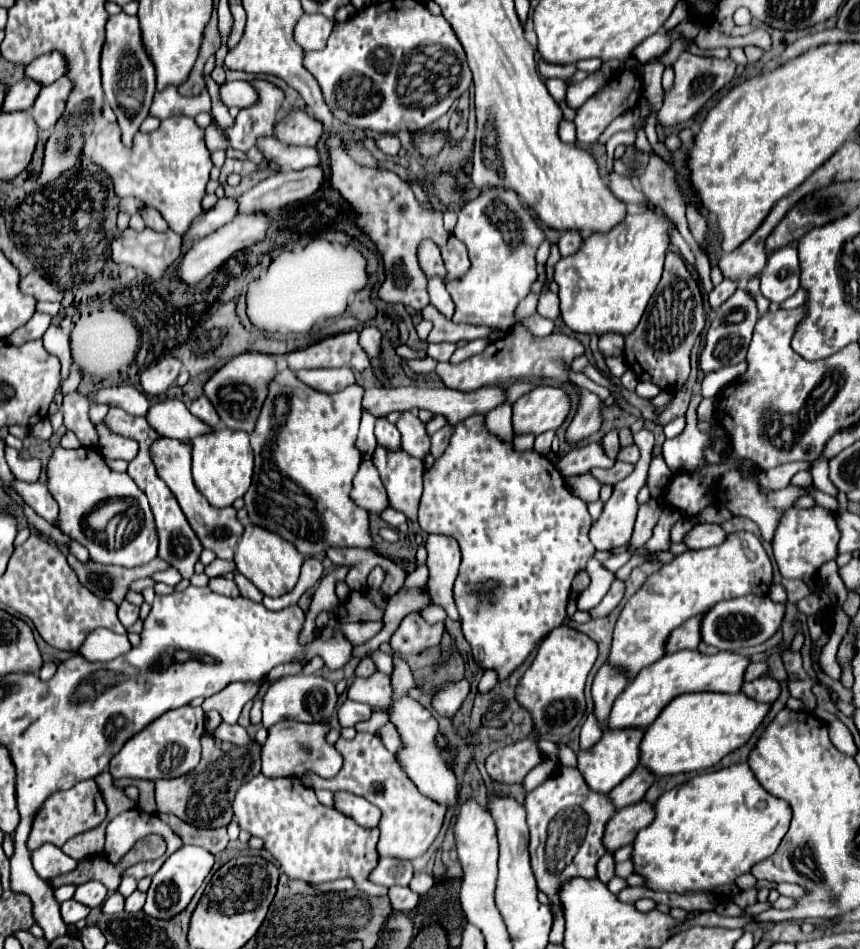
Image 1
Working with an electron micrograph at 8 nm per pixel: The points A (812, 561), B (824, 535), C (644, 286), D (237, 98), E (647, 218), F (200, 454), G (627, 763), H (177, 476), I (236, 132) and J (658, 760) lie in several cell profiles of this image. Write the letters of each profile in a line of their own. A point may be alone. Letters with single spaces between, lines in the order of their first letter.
A B
C E
D
F
G
H
I
J

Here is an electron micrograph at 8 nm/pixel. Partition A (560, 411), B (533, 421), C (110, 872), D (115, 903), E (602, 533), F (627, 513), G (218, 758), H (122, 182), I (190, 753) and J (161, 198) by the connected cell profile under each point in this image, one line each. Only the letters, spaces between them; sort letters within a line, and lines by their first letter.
A B
C
D
E F
G
H J
I

